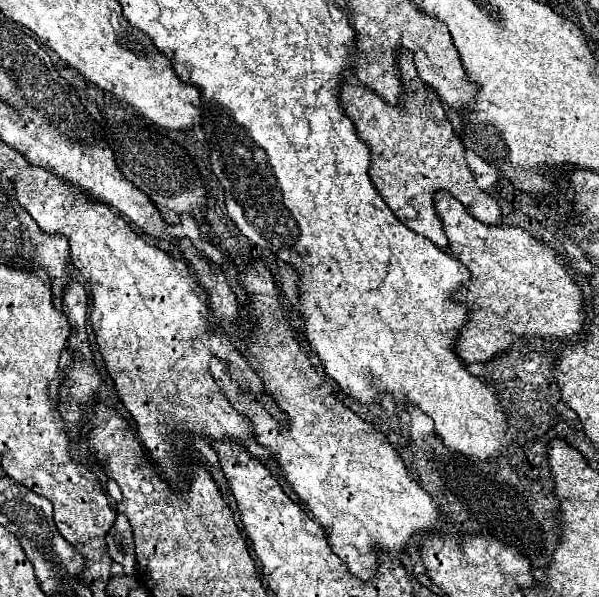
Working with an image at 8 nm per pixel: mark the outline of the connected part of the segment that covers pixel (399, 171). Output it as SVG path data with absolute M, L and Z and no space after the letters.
M399 51L399 67L395 69L403 69L403 91L399 91L399 95L381 97L367 87L343 85L341 103L347 109L347 115L355 121L357 135L371 145L369 177L383 201L401 223L431 239L439 249L447 251L449 241L433 205L437 191L449 191L487 225L499 225L501 211L503 215L509 215L511 195L519 193L517 187L509 185L501 169L495 169L495 165L473 149L465 149L463 141L459 139L459 127L463 127L463 123L455 123L453 127L443 109L441 97L435 97L435 93L431 93L431 89L419 81L415 61L411 61L411 51Z

